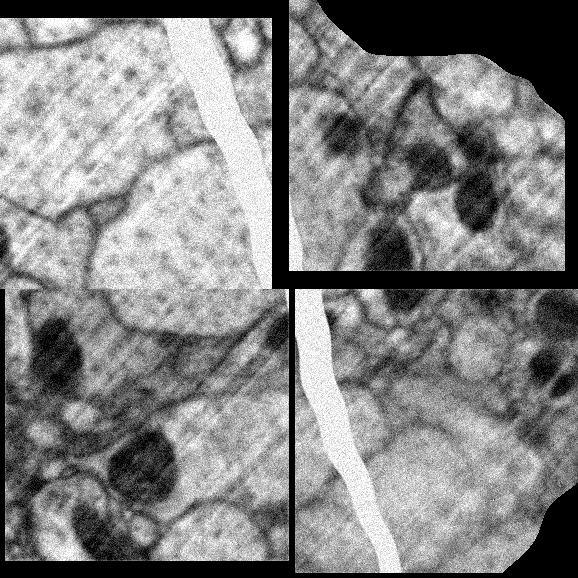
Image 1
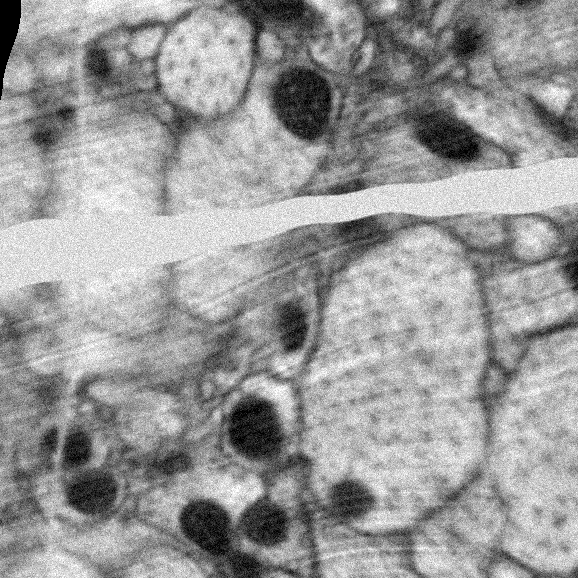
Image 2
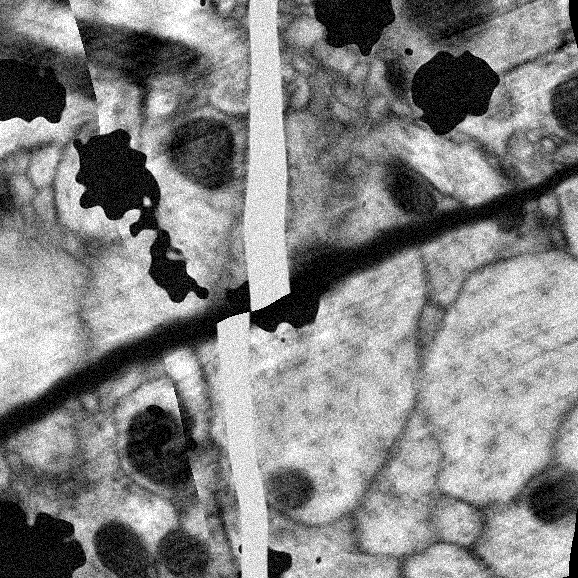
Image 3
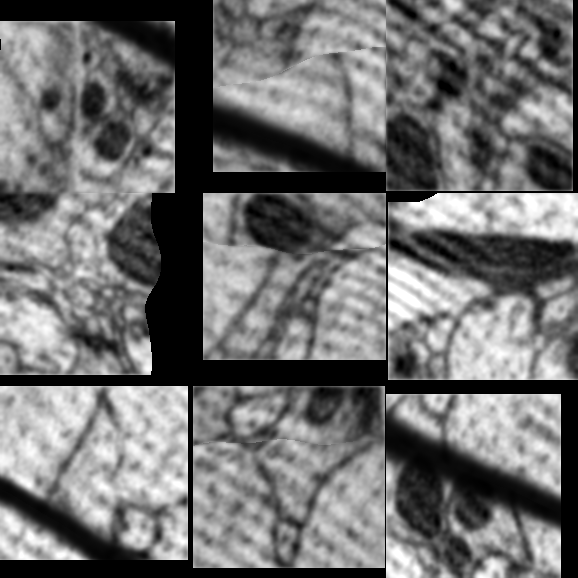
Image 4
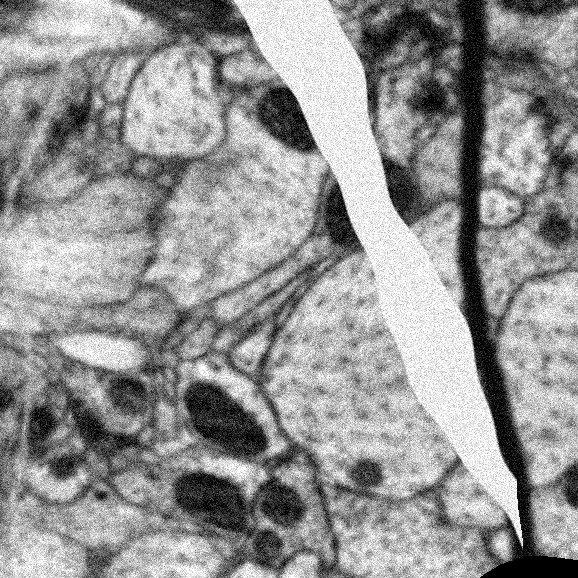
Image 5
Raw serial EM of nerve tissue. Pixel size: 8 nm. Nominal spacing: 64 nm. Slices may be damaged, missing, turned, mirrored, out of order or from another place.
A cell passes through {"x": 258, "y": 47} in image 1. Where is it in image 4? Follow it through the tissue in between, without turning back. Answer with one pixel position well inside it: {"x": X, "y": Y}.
{"x": 137, "y": 531}

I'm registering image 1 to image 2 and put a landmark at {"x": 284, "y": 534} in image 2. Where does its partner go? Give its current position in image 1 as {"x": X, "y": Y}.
{"x": 416, "y": 141}

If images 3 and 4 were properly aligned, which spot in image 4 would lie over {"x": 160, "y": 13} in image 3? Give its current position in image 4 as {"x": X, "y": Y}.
{"x": 546, "y": 215}

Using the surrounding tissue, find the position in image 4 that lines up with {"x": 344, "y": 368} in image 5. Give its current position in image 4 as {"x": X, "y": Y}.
{"x": 520, "y": 412}

